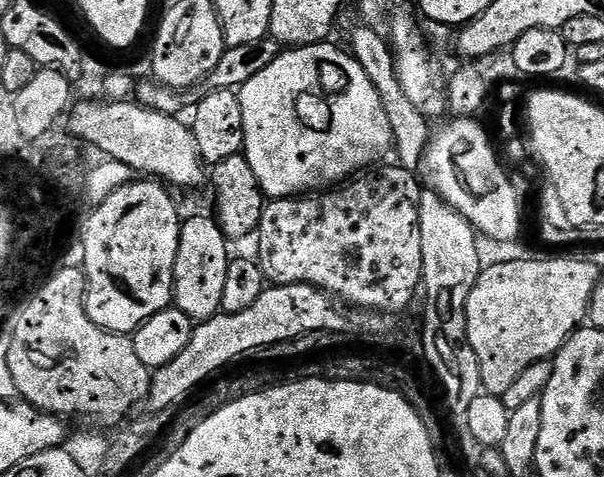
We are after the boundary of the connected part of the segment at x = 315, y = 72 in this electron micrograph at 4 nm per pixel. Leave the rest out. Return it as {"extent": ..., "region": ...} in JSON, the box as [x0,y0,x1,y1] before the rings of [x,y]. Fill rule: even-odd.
{"extent":[239,42,393,200],"region":[[[333,42],[282,51],[267,70],[255,74],[251,82],[239,89],[239,95],[245,131],[243,154],[251,162],[251,170],[255,170],[255,178],[259,178],[266,197],[288,200],[328,189],[334,182],[344,182],[384,161],[393,148],[391,122],[387,122],[387,110],[379,102],[371,78],[363,74],[363,66],[348,51],[340,52]]]}

